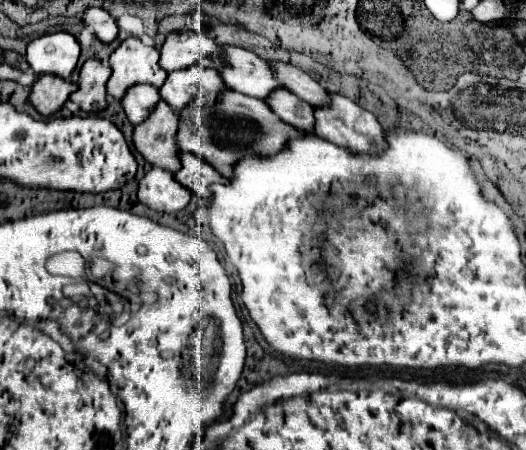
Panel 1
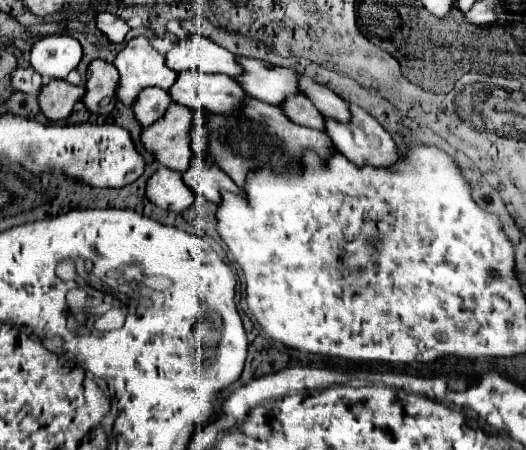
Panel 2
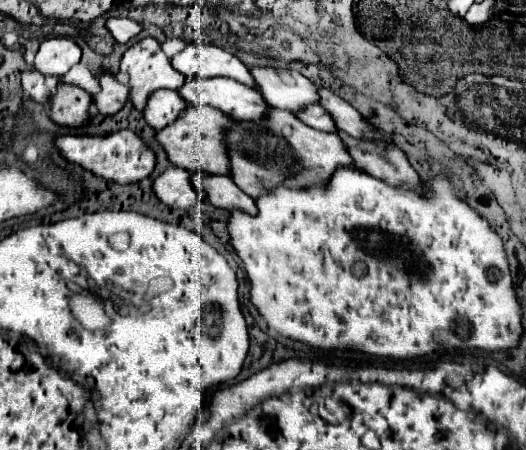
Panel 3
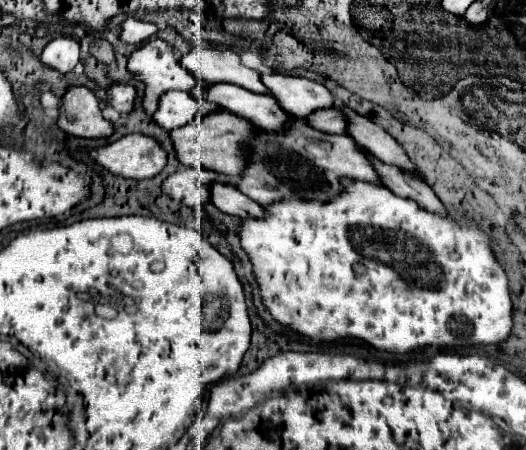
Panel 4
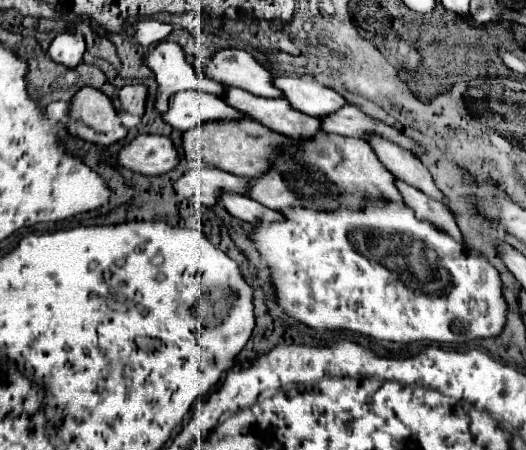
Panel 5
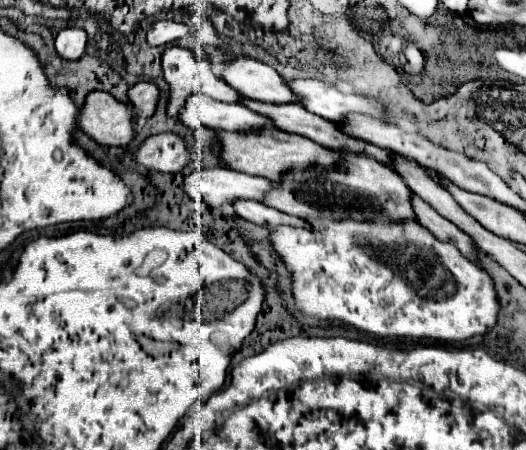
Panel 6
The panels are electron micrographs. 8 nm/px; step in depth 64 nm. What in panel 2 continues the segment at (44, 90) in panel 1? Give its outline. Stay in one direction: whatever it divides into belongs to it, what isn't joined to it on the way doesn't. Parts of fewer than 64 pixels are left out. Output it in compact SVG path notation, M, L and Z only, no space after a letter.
M52 80L50 84L40 88L38 94L38 104L42 114L56 122L62 118L68 118L74 110L74 104L80 102L84 96L84 88L82 86L74 86L66 80Z

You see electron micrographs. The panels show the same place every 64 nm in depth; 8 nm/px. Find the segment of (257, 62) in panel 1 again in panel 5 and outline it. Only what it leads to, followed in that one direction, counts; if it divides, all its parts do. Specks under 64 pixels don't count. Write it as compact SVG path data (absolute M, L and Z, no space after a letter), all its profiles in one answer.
M276 76L276 88L284 92L284 98L292 104L292 108L316 118L328 116L346 104L346 100L338 92L320 86L314 78L308 76Z

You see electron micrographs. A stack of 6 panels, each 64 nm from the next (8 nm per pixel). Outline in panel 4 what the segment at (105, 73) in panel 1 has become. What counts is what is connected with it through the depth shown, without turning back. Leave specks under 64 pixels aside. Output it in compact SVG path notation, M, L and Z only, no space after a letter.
M110 84L106 88L106 94L108 94L108 100L106 100L106 106L118 110L118 112L130 112L132 110L132 104L134 104L134 98L136 98L136 88L130 86L130 84Z

